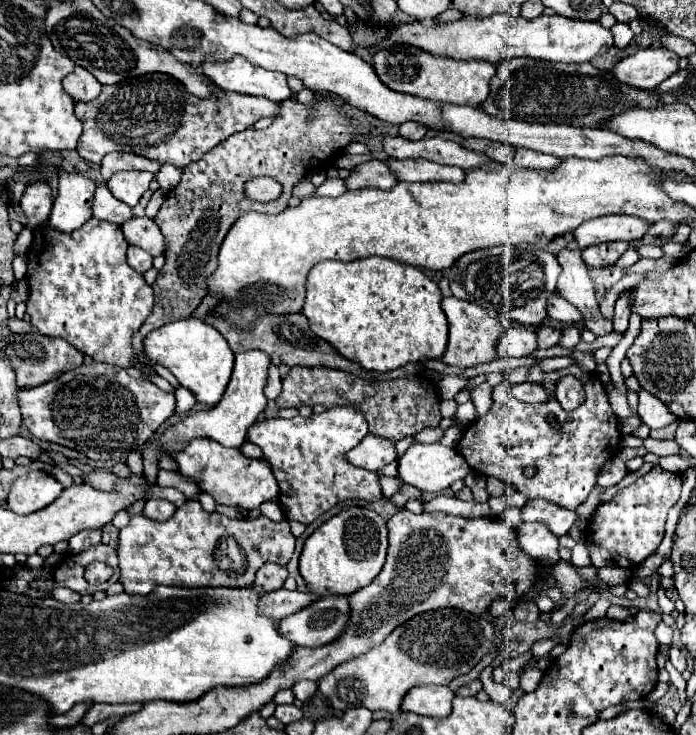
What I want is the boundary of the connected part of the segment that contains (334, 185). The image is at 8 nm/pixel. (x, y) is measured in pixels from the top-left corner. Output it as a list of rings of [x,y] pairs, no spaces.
[[[327,178],[319,188],[315,188],[317,196],[339,196],[343,192],[345,192],[345,184],[341,178],[335,178],[335,180]]]

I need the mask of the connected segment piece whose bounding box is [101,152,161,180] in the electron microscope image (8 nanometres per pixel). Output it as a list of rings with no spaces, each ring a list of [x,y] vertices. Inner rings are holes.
[[[111,152],[101,162],[103,180],[109,180],[119,170],[147,170],[151,174],[157,174],[159,168],[161,168],[161,162],[149,160],[137,154],[127,154],[127,152]]]

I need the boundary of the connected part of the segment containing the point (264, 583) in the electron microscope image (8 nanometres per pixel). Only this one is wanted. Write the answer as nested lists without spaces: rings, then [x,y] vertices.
[[[265,564],[259,568],[257,578],[255,578],[255,590],[257,592],[273,592],[279,590],[287,578],[287,568],[285,566],[277,566],[277,564]]]

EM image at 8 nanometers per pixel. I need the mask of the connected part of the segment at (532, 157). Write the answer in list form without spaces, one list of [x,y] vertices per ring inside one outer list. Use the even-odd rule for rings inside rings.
[[[515,148],[513,152],[513,162],[521,168],[555,168],[561,164],[559,158],[537,152],[537,150],[529,150],[529,148]]]

